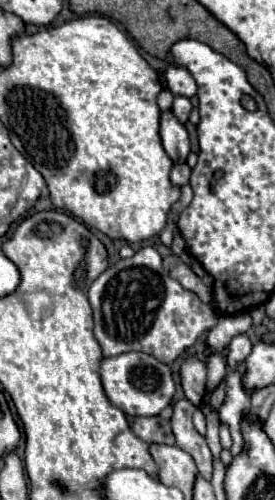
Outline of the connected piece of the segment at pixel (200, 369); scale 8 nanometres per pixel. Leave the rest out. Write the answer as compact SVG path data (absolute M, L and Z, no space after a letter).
M195 355L181 357L181 387L185 397L197 405L205 393L205 379L207 379L207 363L197 359Z

